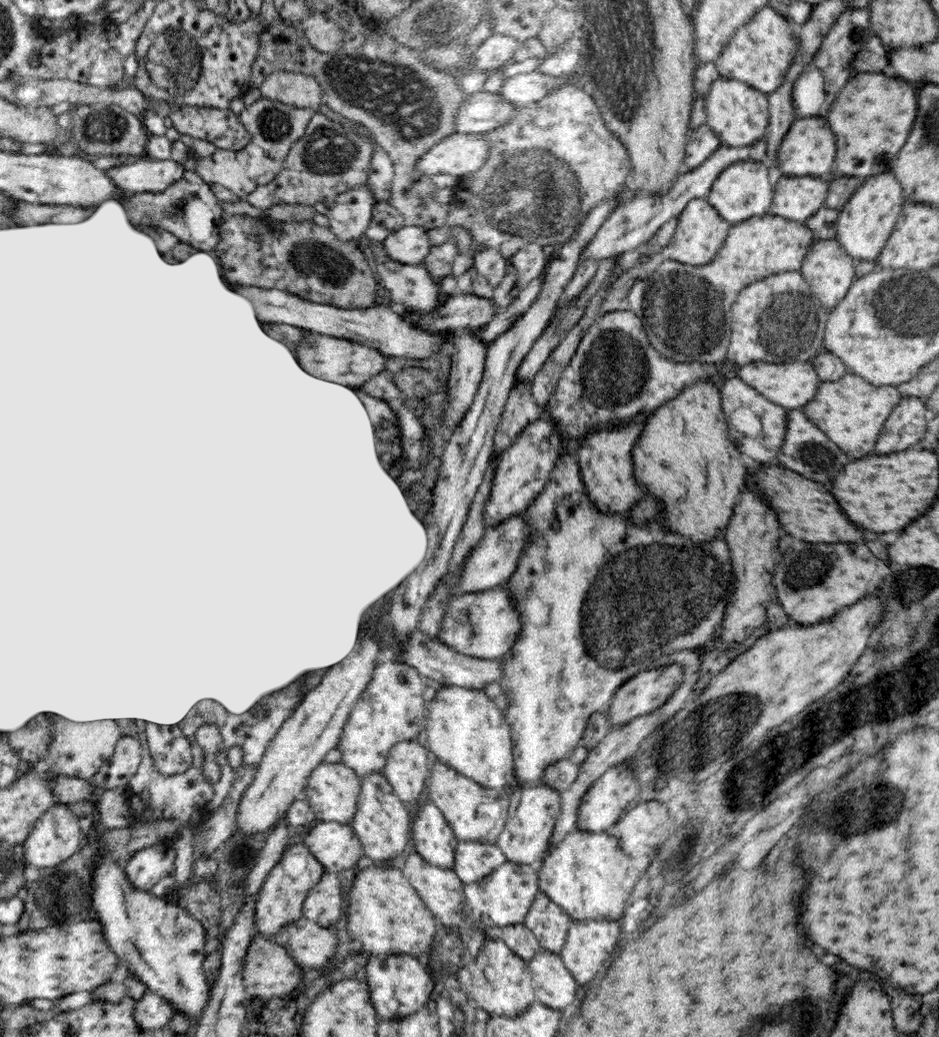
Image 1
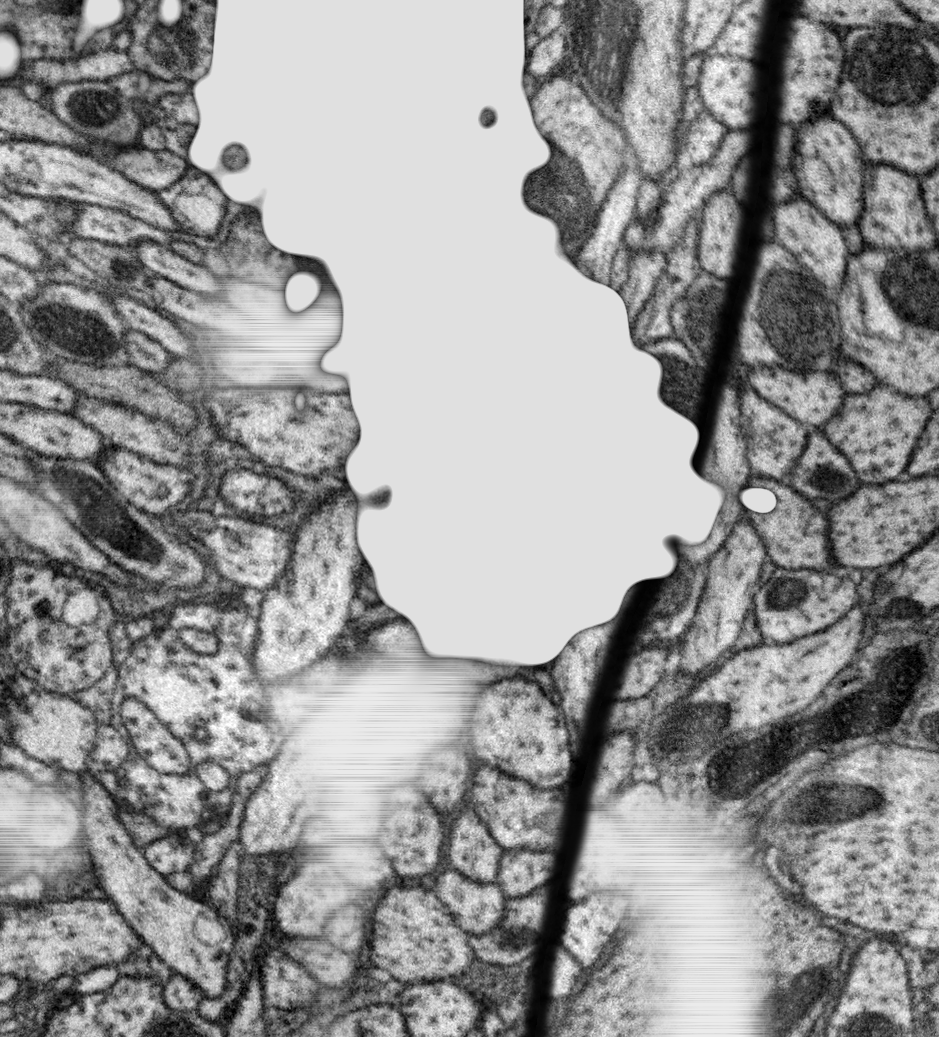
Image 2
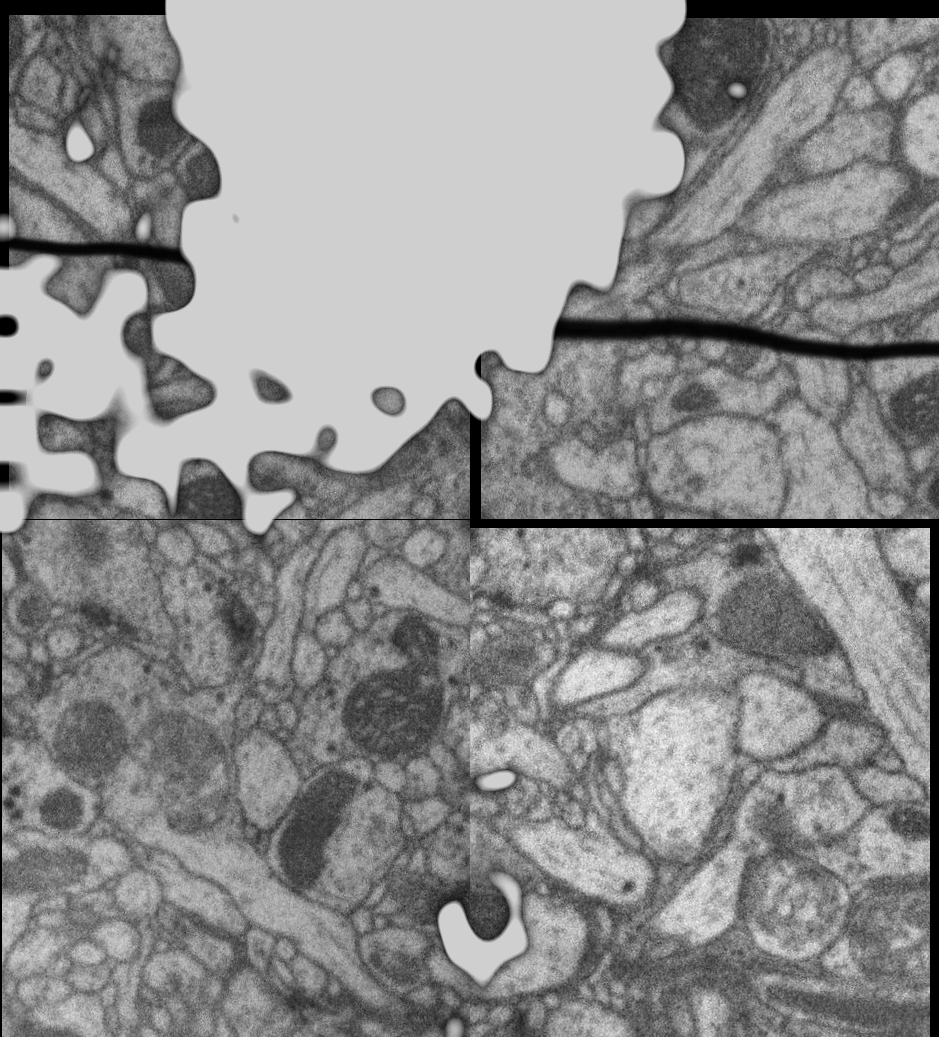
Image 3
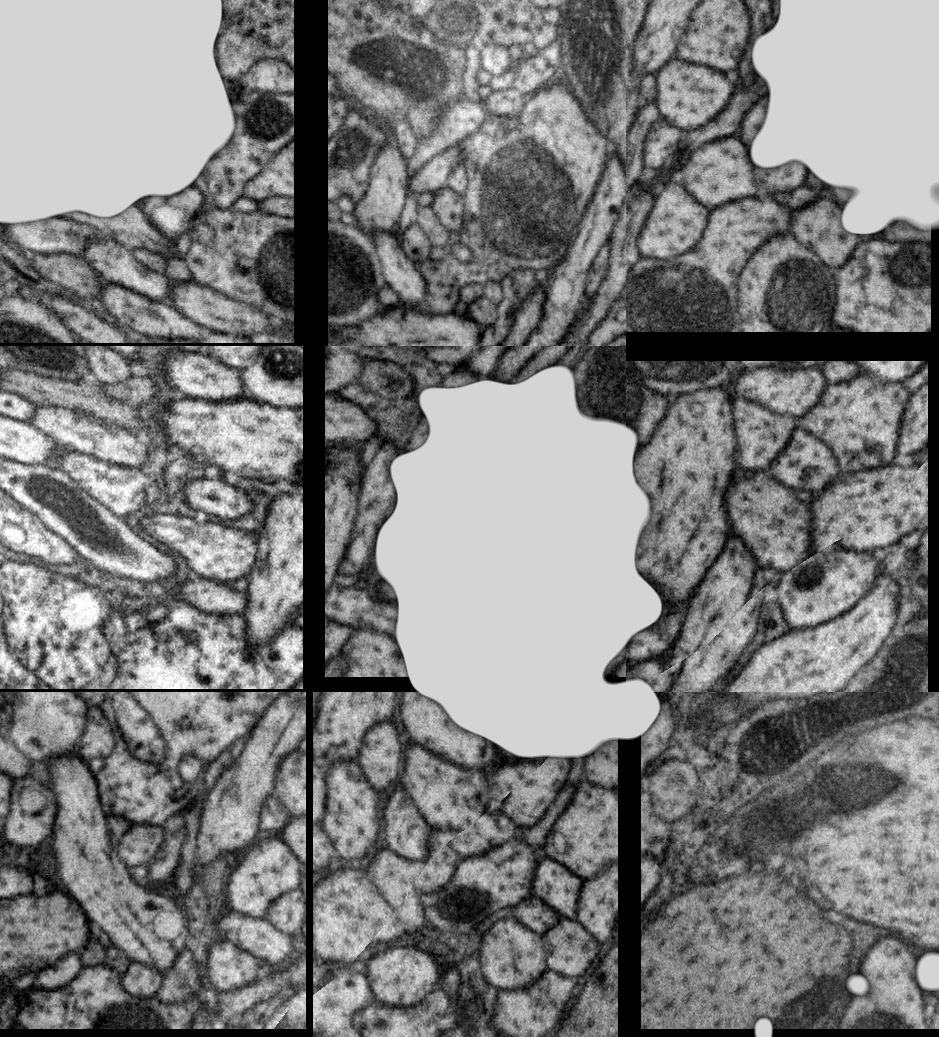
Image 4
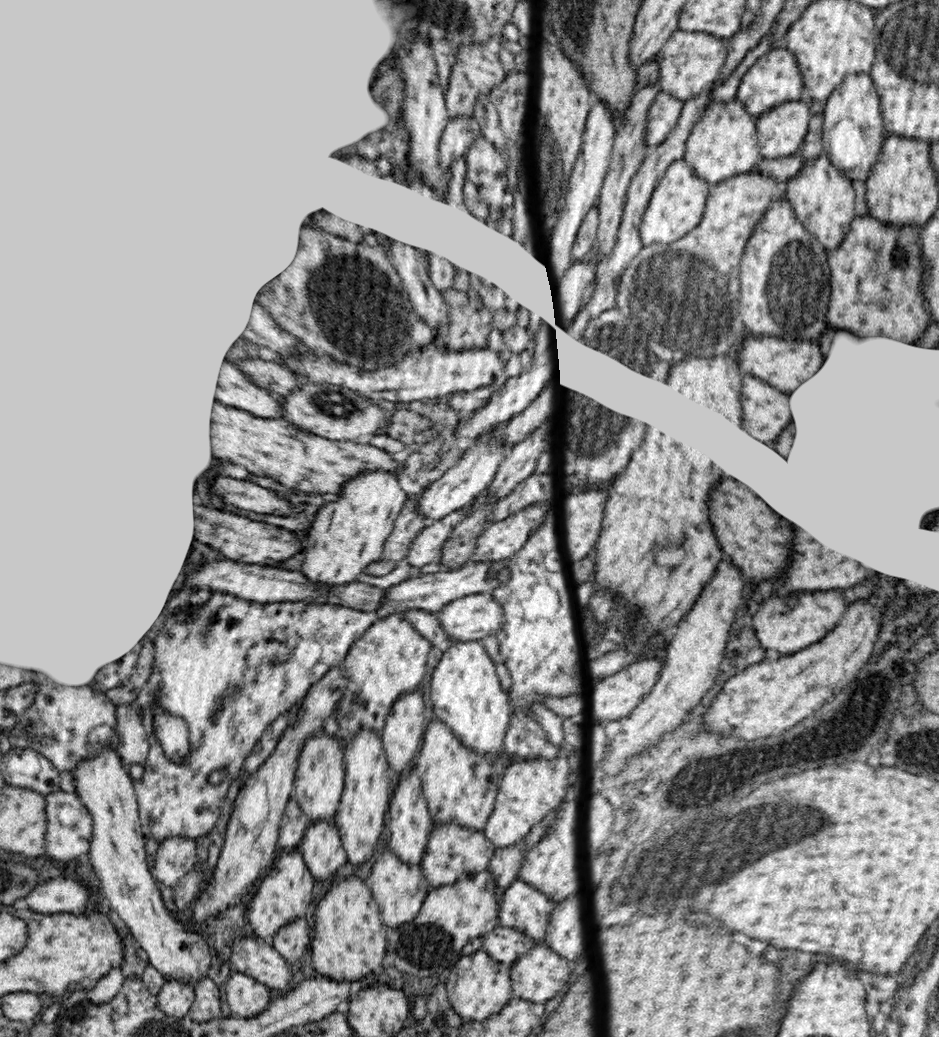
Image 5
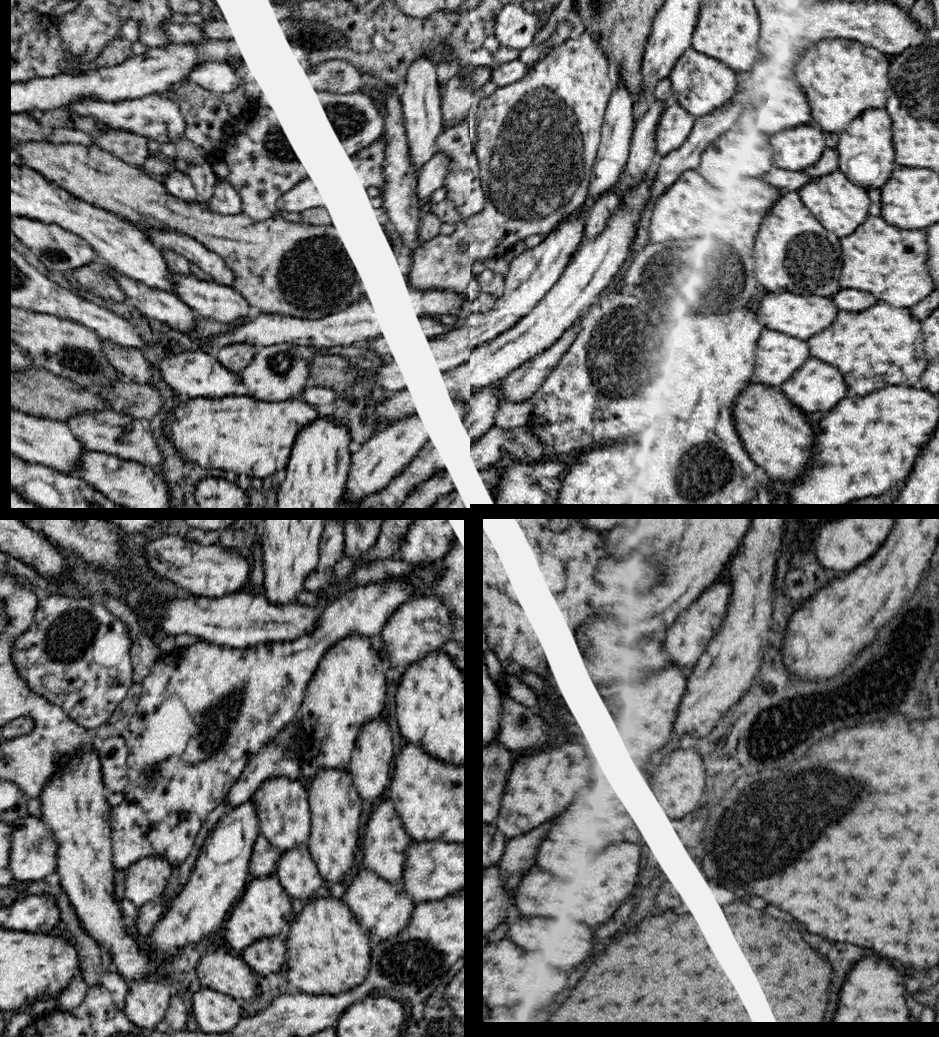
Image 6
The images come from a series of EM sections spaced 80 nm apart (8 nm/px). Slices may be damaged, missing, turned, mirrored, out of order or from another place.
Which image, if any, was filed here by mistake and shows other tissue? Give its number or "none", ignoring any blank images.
3

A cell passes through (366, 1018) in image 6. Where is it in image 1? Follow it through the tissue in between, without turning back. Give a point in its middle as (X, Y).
(397, 985)

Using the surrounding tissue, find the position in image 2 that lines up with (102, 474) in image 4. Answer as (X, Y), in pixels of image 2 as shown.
(124, 463)

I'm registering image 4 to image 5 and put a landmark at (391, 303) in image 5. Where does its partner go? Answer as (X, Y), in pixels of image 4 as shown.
(361, 266)

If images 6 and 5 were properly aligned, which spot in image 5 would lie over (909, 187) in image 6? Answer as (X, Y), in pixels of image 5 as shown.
(893, 168)

